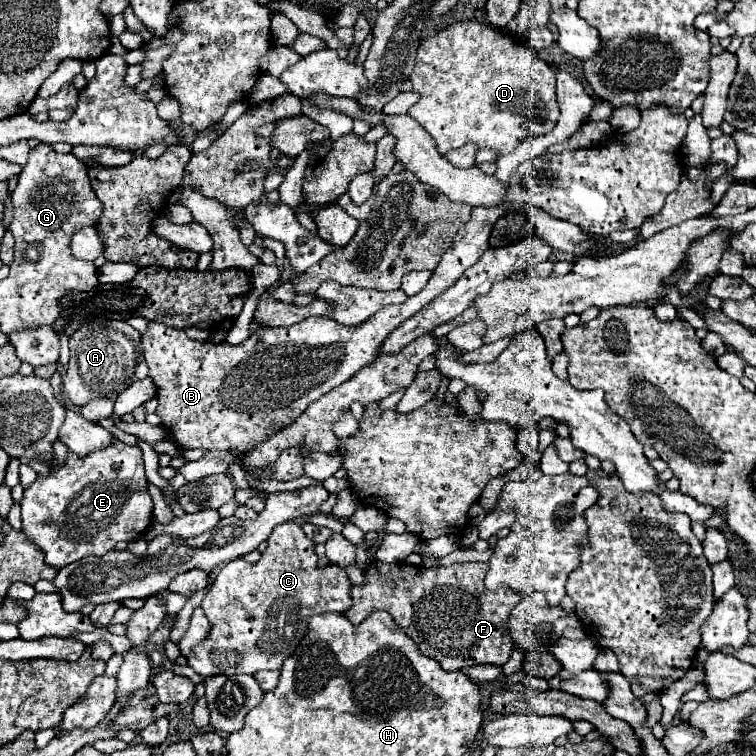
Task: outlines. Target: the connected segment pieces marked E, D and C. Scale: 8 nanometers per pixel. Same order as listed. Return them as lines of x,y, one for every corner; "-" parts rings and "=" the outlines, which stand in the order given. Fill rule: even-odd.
114,440
104,450
92,452
90,456
74,456
68,452
66,462
60,468
52,468
48,476
38,476
32,486
26,488
20,502
22,508
22,532
26,538
44,552
46,566
62,568
84,556
102,556
112,550
120,540
140,538
152,522
152,500
146,492
146,474
142,450
=
476,20
452,24
424,40
418,46
410,80
414,84
414,92
420,94
420,100
408,110
408,114
432,136
440,154
474,142
478,148
488,148
502,156
512,152
522,138
550,132
558,120
558,104
554,96
556,72
550,64
538,58
538,54
524,46
522,40
504,34
502,28
484,26
=
296,522
278,524
268,538
268,548
256,564
236,558
228,562
220,574
214,578
210,590
202,600
202,610
212,624
212,630
204,644
192,650
188,666
200,676
214,674
256,674
260,670
280,670
284,660
296,650
300,640
308,632
308,620
314,614
346,612
352,604
350,600
350,580
344,568
318,568
318,556
314,552
314,542
304,534
302,526

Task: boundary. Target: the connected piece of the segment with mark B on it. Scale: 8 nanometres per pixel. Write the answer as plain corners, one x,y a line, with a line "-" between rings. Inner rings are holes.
472,208
470,222
462,230
458,230
458,234
454,236
450,250
446,250
446,254
442,256
426,288
422,288
414,296
408,296
404,304
392,304
392,306
380,308
372,318
368,318
366,322
358,326
342,326
334,322
332,318
314,316
314,318
306,318
292,326
260,328
242,344
230,346
228,342
194,342
192,338
184,334
184,330
176,330
164,324
150,322
150,328
144,334
142,344
144,344
144,358
150,368
150,380
156,386
156,400
158,400
156,414
164,422
170,436
184,450
194,450
194,448
234,450
238,464
244,466
244,458
258,444
278,434
278,430
292,426
298,420
298,416
314,400
318,400
332,388
340,386
342,382
350,380
364,366
370,366
378,358
378,350
382,348
384,340
392,334
392,330
396,330
402,322
406,322
410,316
422,310
430,300
446,292
462,276
466,268
474,266
478,258
488,250
490,230
502,214
504,214
502,208
500,210
498,208

